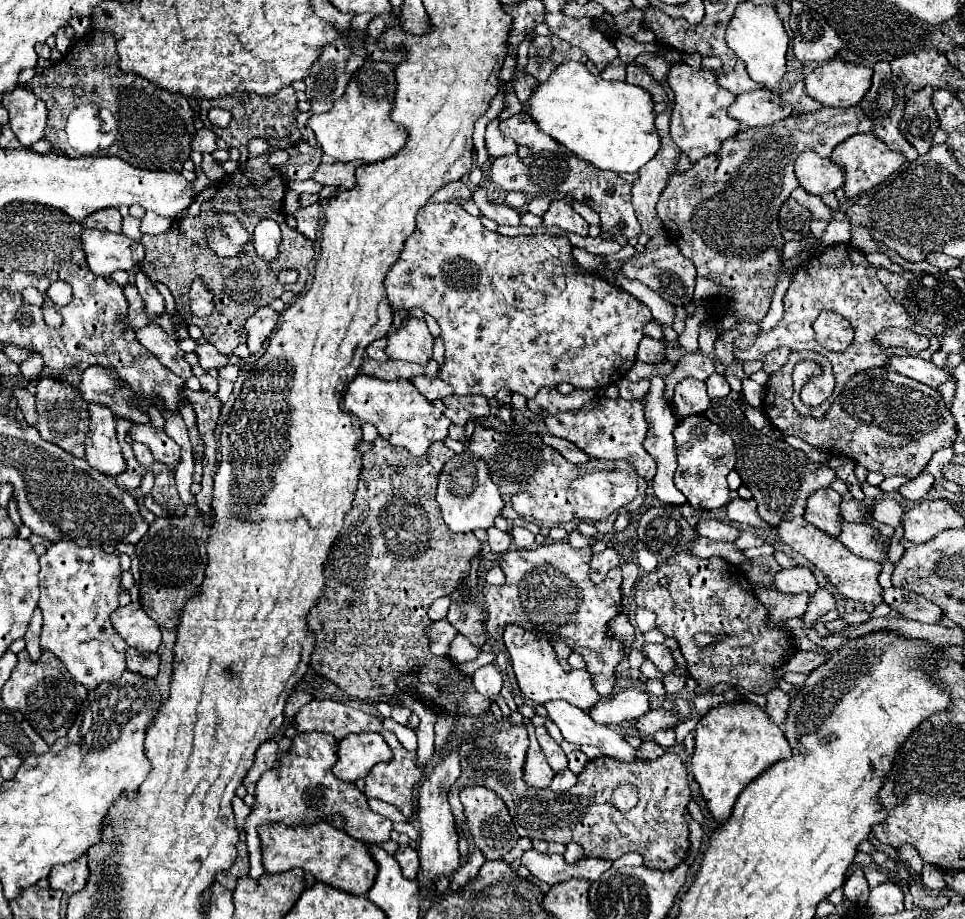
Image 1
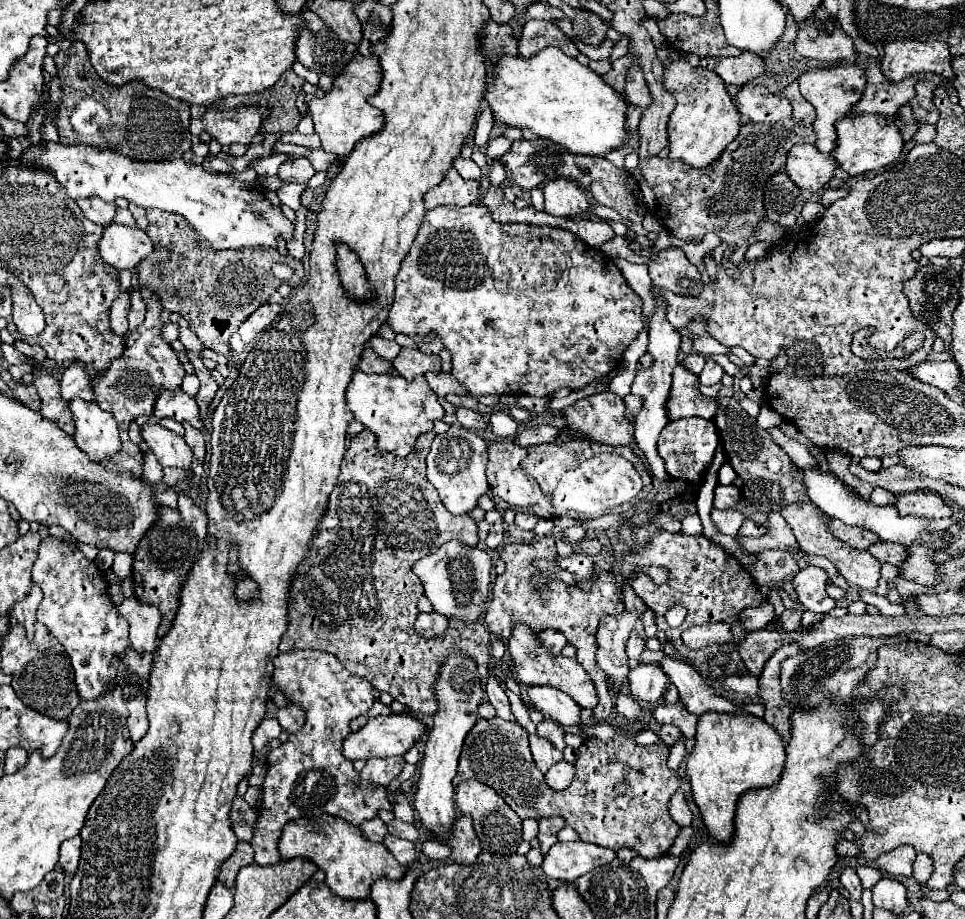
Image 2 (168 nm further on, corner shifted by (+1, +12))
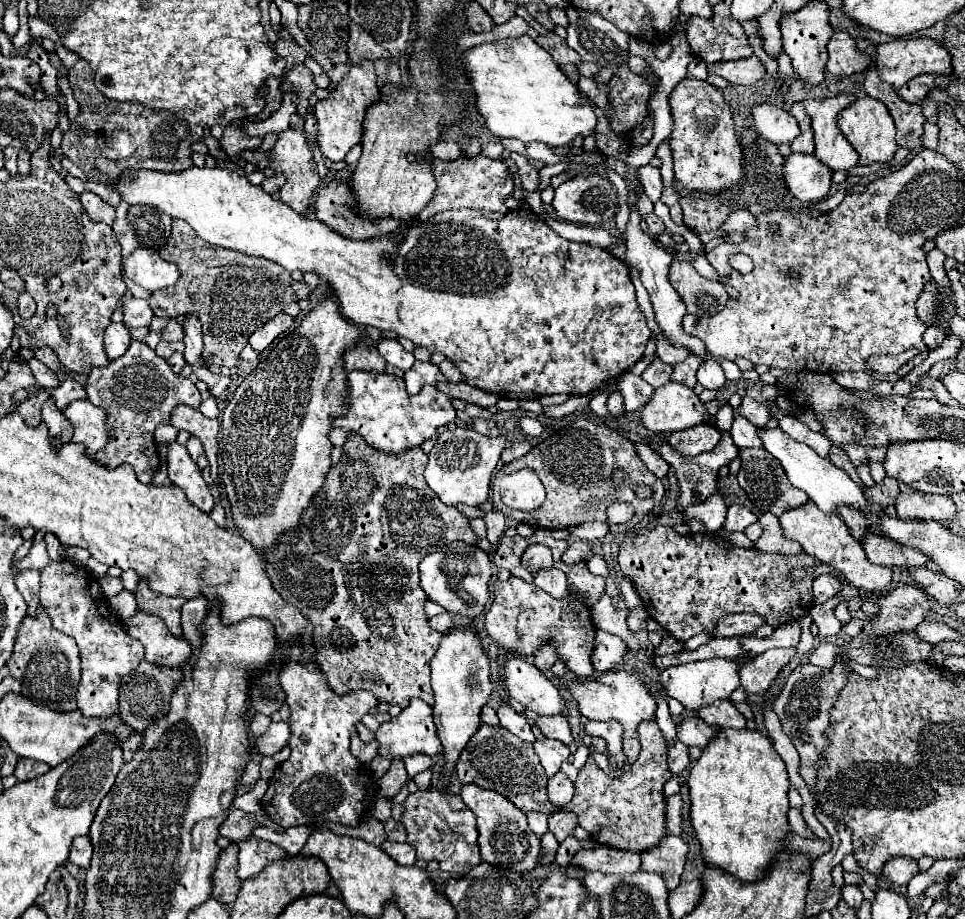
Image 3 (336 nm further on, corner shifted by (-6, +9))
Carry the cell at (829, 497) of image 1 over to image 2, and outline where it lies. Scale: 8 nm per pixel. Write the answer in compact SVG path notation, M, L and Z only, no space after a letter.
M828 518L828 530L842 542L846 542L848 546L852 548L858 548L858 550L866 550L870 544L878 542L880 538L874 534L874 532L868 532L868 530L862 530L858 526L846 526L844 522L838 522L838 518Z

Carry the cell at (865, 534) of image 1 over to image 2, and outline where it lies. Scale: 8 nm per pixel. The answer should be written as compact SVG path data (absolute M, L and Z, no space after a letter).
M876 542L868 552L874 554L880 562L890 562L894 566L898 566L906 558L906 550L904 546L898 546L898 542Z

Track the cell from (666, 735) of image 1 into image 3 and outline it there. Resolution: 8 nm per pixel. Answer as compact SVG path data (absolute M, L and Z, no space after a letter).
M677 739L675 745L669 749L667 757L669 757L669 771L671 771L673 775L679 775L679 773L681 773L683 769L687 769L687 765L691 763L691 761L689 761L689 755L687 755L685 743L681 743L679 739Z

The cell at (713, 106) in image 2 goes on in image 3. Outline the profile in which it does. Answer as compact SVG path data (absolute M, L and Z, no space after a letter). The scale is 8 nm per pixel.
M685 77L673 89L669 97L673 131L669 135L669 145L673 151L673 173L675 179L691 193L721 193L727 189L737 189L745 185L741 171L741 149L735 135L735 123L731 111L723 101L723 95L695 77Z

